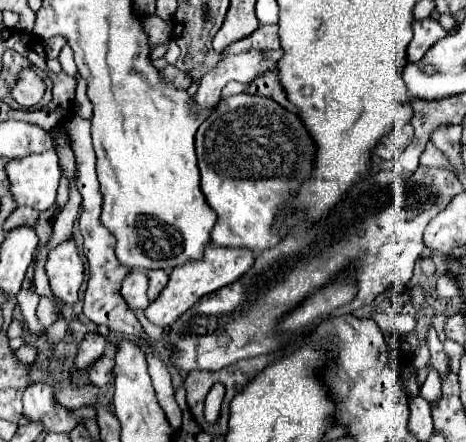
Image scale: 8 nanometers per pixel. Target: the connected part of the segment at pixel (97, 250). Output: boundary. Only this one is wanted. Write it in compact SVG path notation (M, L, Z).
M73 114L69 118L69 122L65 124L65 130L73 138L71 148L75 152L77 170L79 170L79 192L83 196L83 212L81 212L81 218L79 218L79 228L81 228L81 234L83 234L83 252L85 252L87 262L89 262L89 282L87 282L87 290L85 290L83 312L91 322L105 324L115 334L127 336L131 340L133 338L145 338L143 326L139 324L137 316L127 308L123 298L119 296L121 282L131 270L127 266L121 266L121 262L117 260L115 238L101 222L103 196L101 196L101 190L99 190L99 180L97 180L97 170L95 170L95 150L93 150L93 142L91 142L91 122Z

